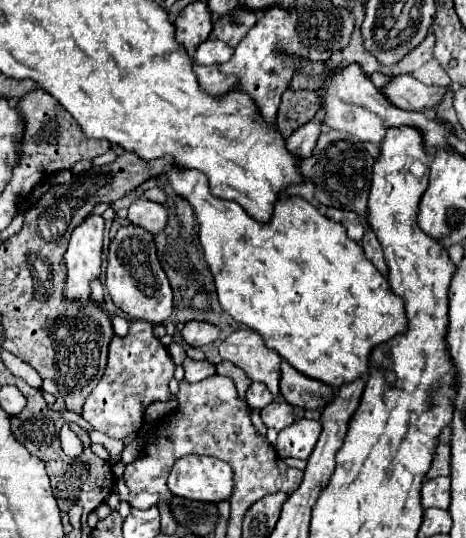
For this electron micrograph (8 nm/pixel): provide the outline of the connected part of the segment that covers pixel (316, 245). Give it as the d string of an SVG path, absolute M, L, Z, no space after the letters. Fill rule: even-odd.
M172 166L168 179L174 193L188 199L194 207L200 245L214 277L222 309L238 323L260 333L270 349L276 349L282 359L306 377L324 381L332 387L340 387L358 377L366 379L372 347L402 333L406 327L406 315L402 299L392 293L386 277L364 257L360 243L352 241L342 225L332 223L298 195L280 197L274 205L272 219L260 223L244 213L238 203L212 197L208 179L196 169L190 171Z

